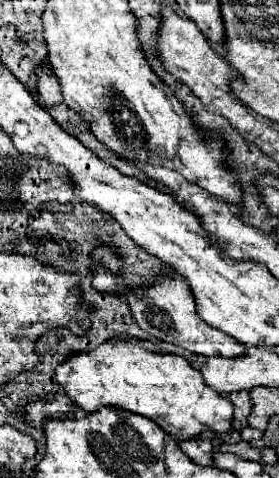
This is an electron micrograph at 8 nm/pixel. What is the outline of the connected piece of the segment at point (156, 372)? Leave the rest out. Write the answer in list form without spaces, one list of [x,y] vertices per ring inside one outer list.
[[[133,337],[105,341],[95,351],[77,353],[61,363],[55,379],[83,411],[97,413],[101,407],[115,407],[137,413],[155,421],[177,441],[197,439],[205,429],[225,433],[233,423],[233,403],[213,391],[185,357],[157,353],[151,341]]]

